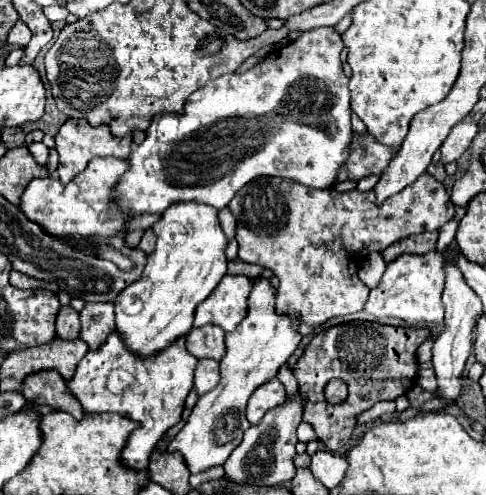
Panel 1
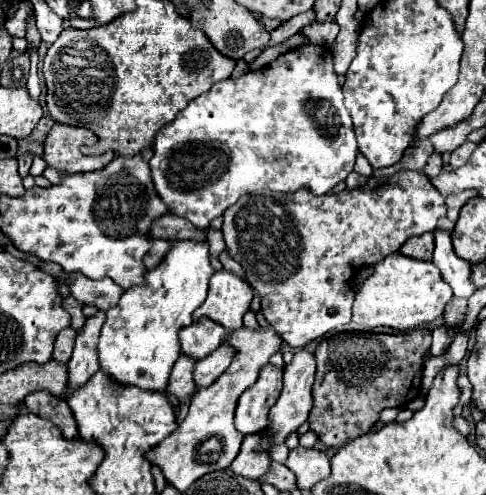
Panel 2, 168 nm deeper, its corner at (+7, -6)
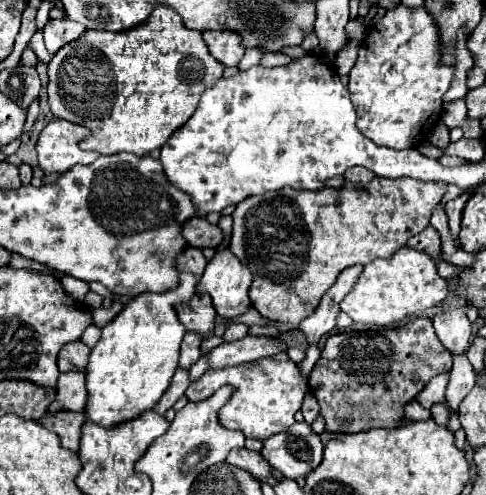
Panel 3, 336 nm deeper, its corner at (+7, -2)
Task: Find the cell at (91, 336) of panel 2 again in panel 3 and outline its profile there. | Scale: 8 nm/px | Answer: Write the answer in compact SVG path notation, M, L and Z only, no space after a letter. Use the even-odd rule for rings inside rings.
M73 370L59 376L57 396L49 406L49 412L57 412L57 408L71 408L75 412L83 412L87 404L87 386L85 372Z

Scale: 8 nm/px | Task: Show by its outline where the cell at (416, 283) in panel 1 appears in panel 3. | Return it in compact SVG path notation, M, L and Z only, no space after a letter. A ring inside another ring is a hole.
M405 246L389 260L375 258L371 264L367 264L355 288L341 300L341 310L353 322L389 326L401 322L409 314L441 304L447 296L449 284L437 274L437 264L425 252Z

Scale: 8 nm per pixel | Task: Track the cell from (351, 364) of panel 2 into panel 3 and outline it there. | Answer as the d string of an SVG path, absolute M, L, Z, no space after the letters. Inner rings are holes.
M417 318L401 328L393 330L365 330L349 334L333 334L327 338L321 358L309 374L309 390L321 406L321 416L325 420L327 432L365 432L371 428L393 428L403 418L403 406L411 402L425 384L439 372L451 368L451 354L437 340L433 324L429 318Z

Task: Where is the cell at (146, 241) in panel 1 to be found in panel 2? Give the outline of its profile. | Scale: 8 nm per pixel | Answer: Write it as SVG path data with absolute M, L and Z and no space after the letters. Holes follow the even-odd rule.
M153 240L153 246L151 246L151 250L147 252L147 256L143 260L145 268L153 270L157 264L161 264L161 260L167 254L167 250L169 250L169 242L165 242L165 240Z

